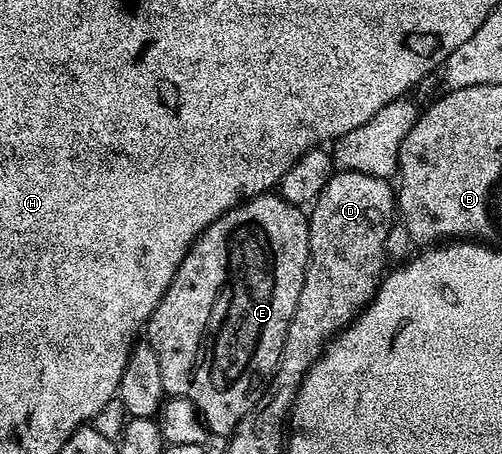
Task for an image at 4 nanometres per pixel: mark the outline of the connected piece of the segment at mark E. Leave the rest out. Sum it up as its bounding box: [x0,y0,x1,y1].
[146,193,308,437]

